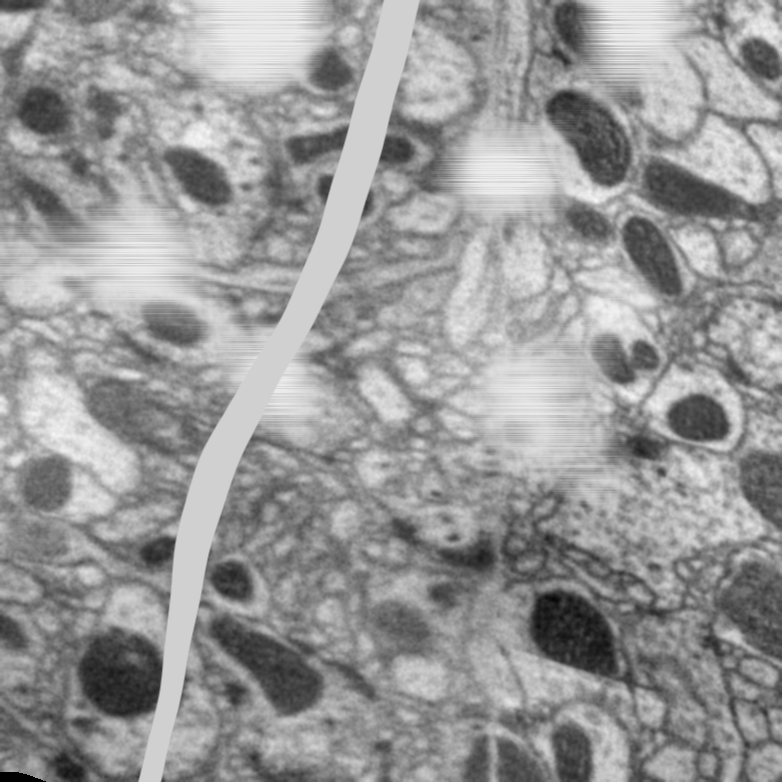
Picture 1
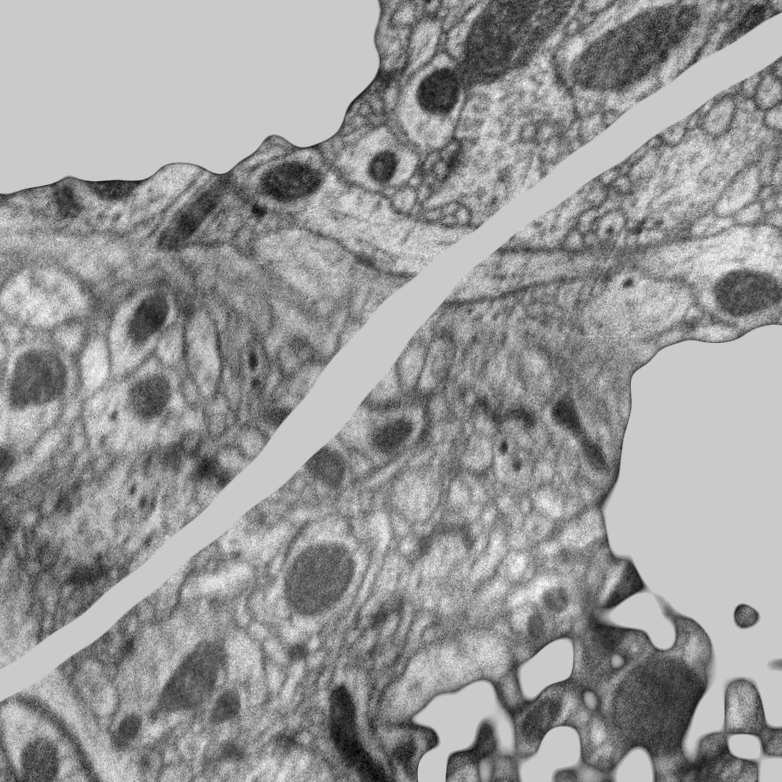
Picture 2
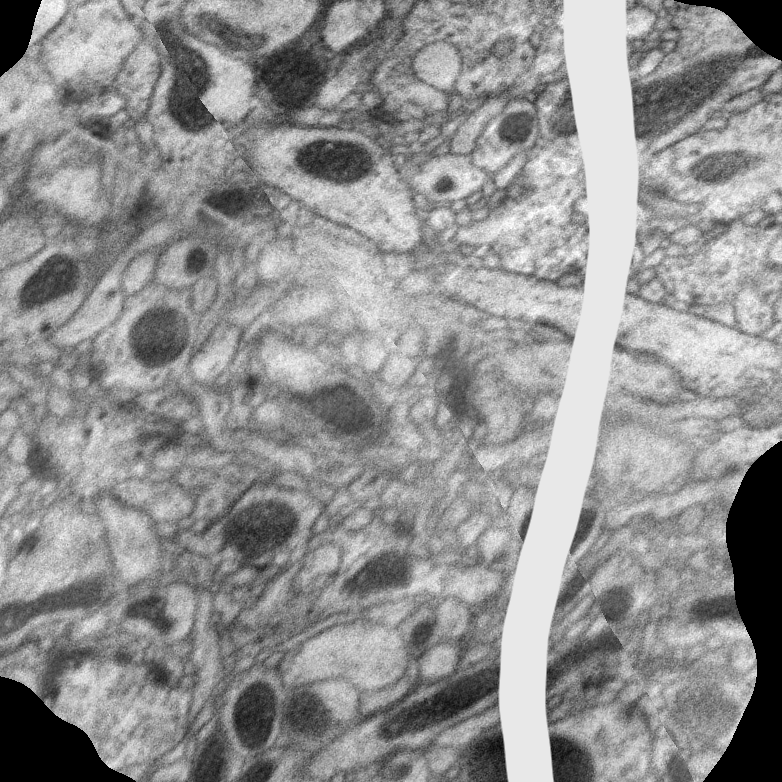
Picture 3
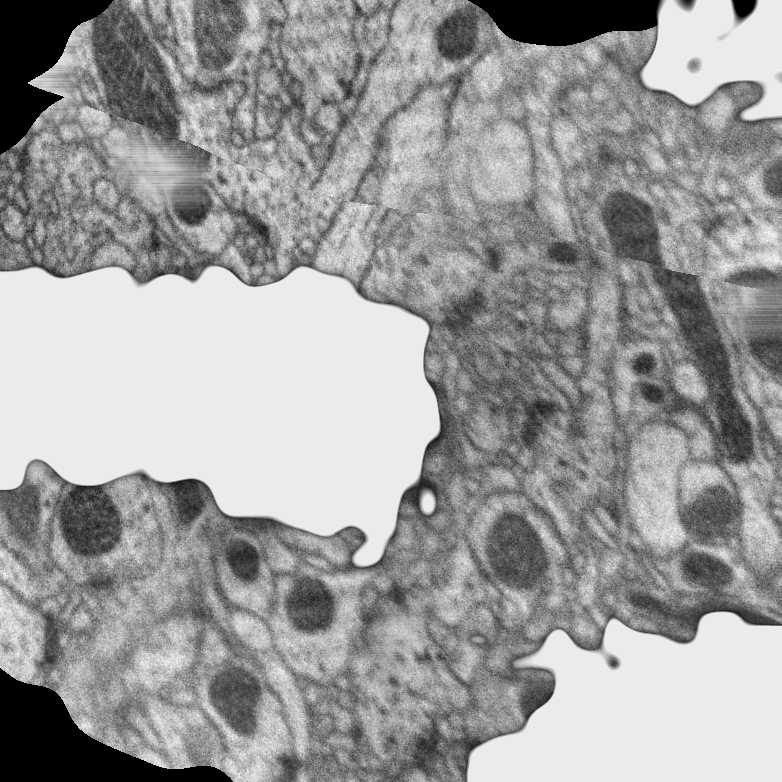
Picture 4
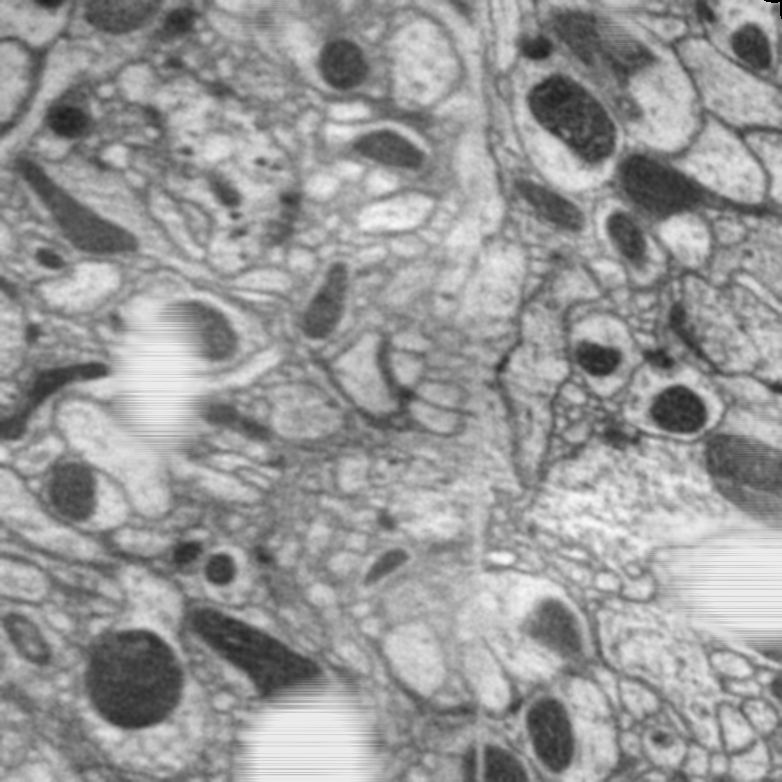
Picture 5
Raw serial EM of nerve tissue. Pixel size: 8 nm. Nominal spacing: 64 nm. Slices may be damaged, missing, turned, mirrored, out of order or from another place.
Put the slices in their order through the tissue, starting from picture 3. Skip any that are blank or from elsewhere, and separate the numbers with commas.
3, 4, 2, 5, 1

